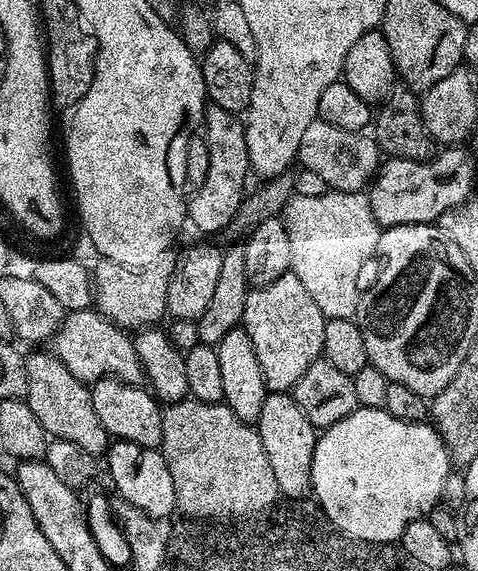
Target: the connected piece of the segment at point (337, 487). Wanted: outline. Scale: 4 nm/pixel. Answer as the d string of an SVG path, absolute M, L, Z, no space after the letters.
M357 406L342 422L334 422L334 426L319 433L312 463L311 495L340 532L356 540L387 544L399 541L410 522L425 519L441 503L442 486L446 486L446 478L453 468L448 448L431 423L404 422L384 407Z

